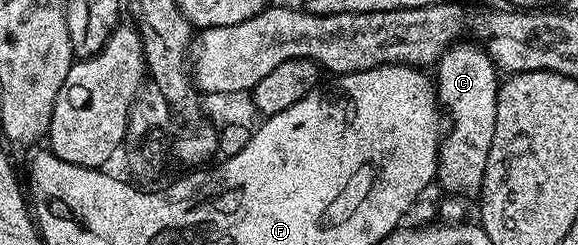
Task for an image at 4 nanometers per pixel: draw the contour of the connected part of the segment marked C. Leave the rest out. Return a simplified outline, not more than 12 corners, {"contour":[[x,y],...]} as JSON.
{"contour":[[481,44],[436,63],[448,128],[443,194],[477,198],[496,135],[499,70]]}

